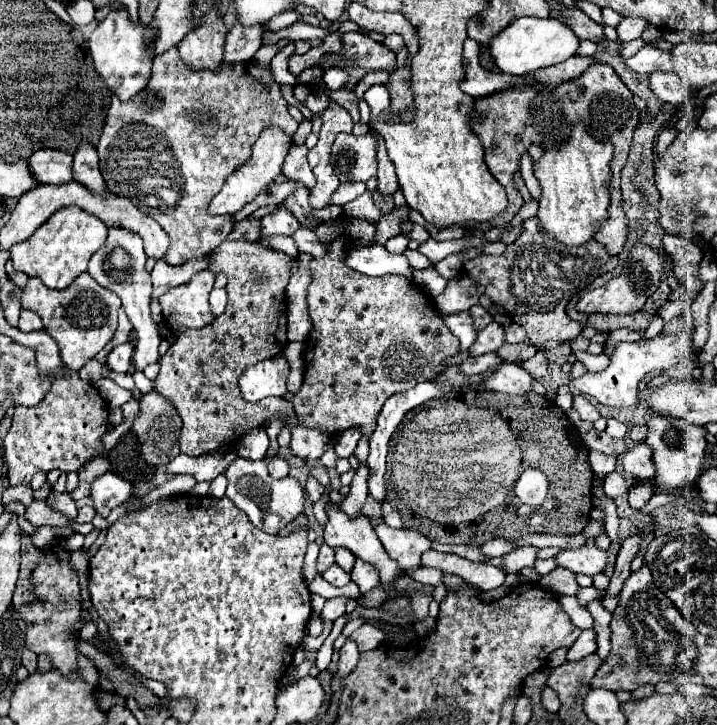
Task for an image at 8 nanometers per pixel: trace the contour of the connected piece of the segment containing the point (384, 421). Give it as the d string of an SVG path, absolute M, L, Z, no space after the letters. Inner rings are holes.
M432 379L432 381L418 383L416 387L412 387L412 389L408 389L408 391L400 391L400 393L392 395L392 397L384 403L384 407L382 407L382 411L380 411L380 415L378 415L376 431L374 431L372 437L370 437L370 455L368 455L368 469L370 469L370 475L368 475L368 489L370 489L370 495L372 495L378 503L384 503L384 501L386 501L384 471L386 471L388 441L390 441L392 433L396 431L396 427L400 425L400 421L404 419L404 415L406 415L410 409L414 409L414 407L418 407L418 405L430 401L430 399L440 399L440 397L446 397L446 395L450 395L450 393L462 393L462 391L464 391L464 389L458 387L458 385L450 385L450 383L444 383L444 381L440 381L440 379L436 379L436 381Z

